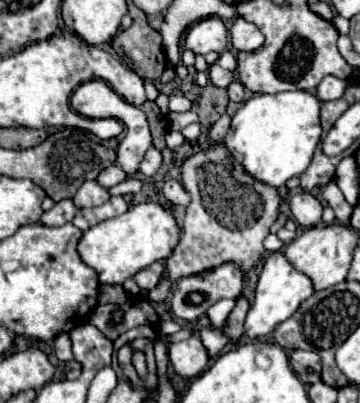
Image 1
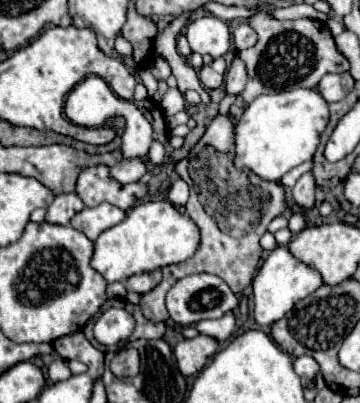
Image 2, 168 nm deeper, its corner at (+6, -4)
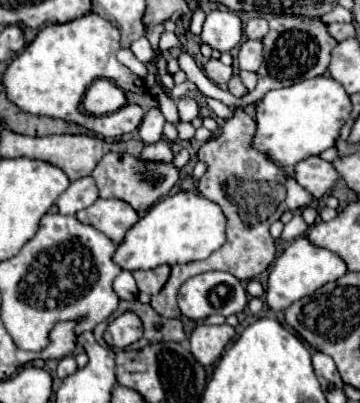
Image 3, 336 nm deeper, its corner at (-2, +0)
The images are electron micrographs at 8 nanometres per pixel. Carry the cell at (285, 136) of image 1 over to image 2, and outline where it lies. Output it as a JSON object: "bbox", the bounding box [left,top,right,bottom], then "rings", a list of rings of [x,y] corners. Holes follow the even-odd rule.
{"bbox":[236,89,328,181],"rings":[[[316,89],[260,95],[236,123],[236,167],[248,167],[268,181],[280,181],[284,173],[314,157],[328,121],[328,103]]]}

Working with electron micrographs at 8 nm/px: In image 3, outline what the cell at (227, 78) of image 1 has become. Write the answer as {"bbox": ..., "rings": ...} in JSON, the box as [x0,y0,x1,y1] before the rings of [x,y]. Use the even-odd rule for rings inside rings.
{"bbox":[204,59,232,85],"rings":[[[210,59],[204,65],[204,73],[216,83],[216,85],[226,85],[228,79],[232,77],[232,67],[224,65],[220,59]]]}

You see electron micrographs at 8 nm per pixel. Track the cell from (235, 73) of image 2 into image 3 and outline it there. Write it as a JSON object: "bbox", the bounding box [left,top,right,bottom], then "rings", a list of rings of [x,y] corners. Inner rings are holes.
{"bbox":[238,41,262,71],"rings":[[[246,41],[240,45],[238,51],[238,65],[240,71],[258,71],[262,63],[262,43],[260,41]]]}

